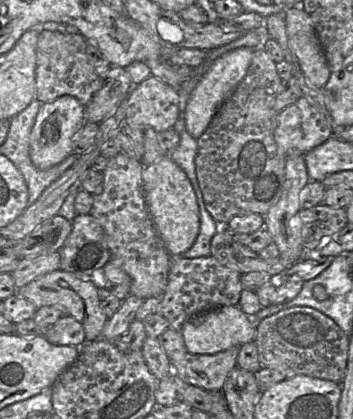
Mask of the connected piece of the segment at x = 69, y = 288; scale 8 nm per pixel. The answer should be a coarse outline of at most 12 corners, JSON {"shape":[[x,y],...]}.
{"shape":[[60,269],[18,288],[38,309],[75,318],[86,342],[108,321],[96,283]]}

